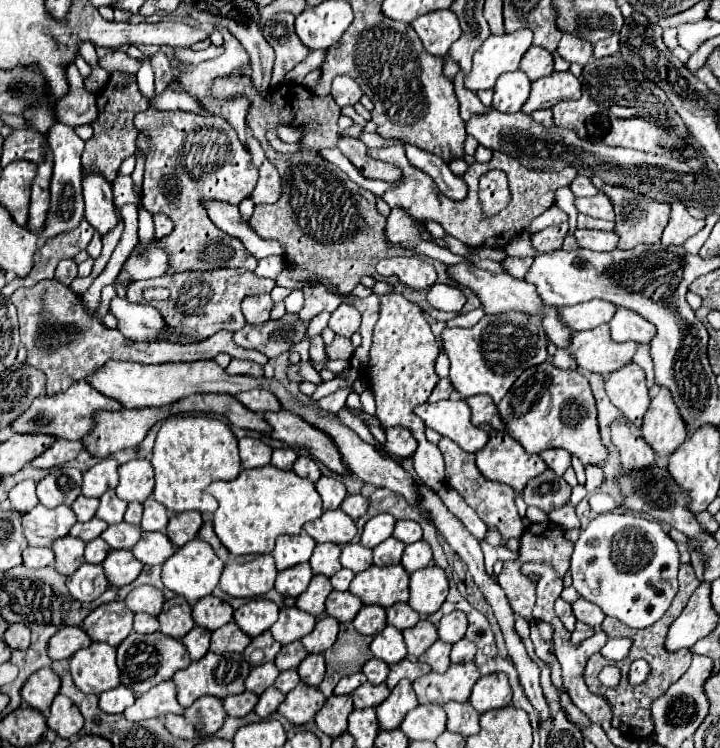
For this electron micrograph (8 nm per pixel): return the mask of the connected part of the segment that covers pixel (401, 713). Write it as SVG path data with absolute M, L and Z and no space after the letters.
M403 679L397 683L397 687L391 691L391 695L375 709L379 727L381 729L397 729L405 715L419 705L417 695L411 687L411 681Z

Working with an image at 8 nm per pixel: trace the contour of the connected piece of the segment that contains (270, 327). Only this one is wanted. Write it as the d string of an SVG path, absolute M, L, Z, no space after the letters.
M285 313L281 319L269 319L261 325L245 323L243 329L233 333L233 339L245 349L257 349L267 357L277 357L307 337L307 325L297 313Z

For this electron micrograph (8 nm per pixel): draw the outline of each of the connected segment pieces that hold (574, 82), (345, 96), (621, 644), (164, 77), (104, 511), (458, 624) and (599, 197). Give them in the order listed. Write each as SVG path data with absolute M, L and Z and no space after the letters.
M555 71L543 79L537 79L531 85L531 95L523 105L523 113L531 113L537 109L549 109L563 99L579 99L581 97L581 81L571 71Z
M339 75L333 79L331 95L339 107L347 107L347 105L355 105L363 97L363 91L359 89L359 85L355 85L355 81L351 77Z
M609 639L601 649L601 653L611 661L621 661L629 655L629 649L631 649L631 639Z
M155 53L151 63L155 71L155 93L163 93L165 89L169 89L171 83L177 81L173 73L173 59L167 57L165 53Z
M111 489L105 491L105 493L99 497L99 501L101 501L101 505L99 505L95 517L103 519L103 521L107 521L107 523L121 523L121 521L123 521L123 513L125 513L125 509L127 509L127 503L121 501L121 499L115 495L115 491L111 491Z
M453 611L439 621L439 639L445 643L457 643L467 631L467 617L463 611Z
M599 191L595 197L579 197L575 201L575 205L585 215L599 217L599 219L609 219L609 221L615 219L615 211L613 211L611 199L603 191Z

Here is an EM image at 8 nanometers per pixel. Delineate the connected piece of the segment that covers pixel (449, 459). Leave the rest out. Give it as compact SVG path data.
M441 437L437 447L445 457L445 481L447 481L447 485L453 487L467 501L467 505L471 505L477 511L477 515L485 521L485 525L487 527L497 527L499 533L503 535L503 539L521 535L525 525L521 523L521 517L519 517L517 507L513 503L515 491L509 485L489 481L487 477L483 477L483 473L479 473L479 469L475 465L475 455L459 449L459 445L455 445L455 441Z

